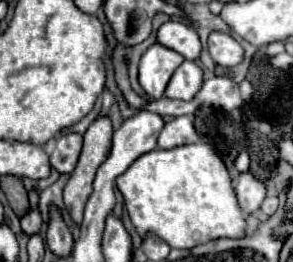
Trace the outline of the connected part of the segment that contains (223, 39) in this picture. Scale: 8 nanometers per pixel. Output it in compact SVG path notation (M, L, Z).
M213 31L209 35L209 53L211 53L213 61L225 69L239 65L245 55L241 43L223 31Z

